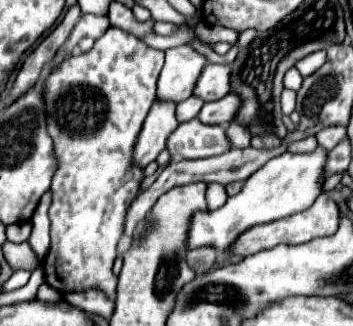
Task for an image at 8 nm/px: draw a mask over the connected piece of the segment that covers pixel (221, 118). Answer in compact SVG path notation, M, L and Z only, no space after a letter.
M228 94L224 98L216 100L216 102L206 102L196 118L202 124L226 124L226 122L232 122L232 112L236 112L236 104L240 104L240 100L236 100L236 96L232 96L232 94Z

